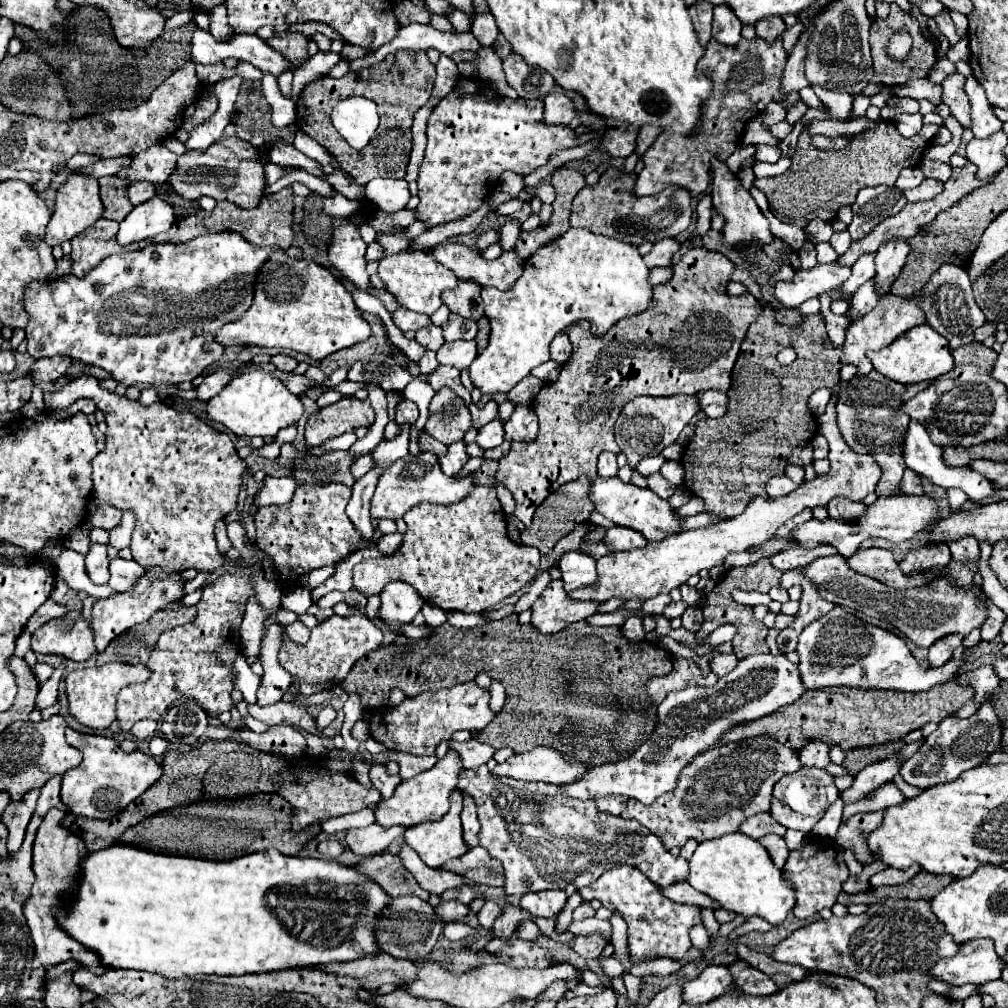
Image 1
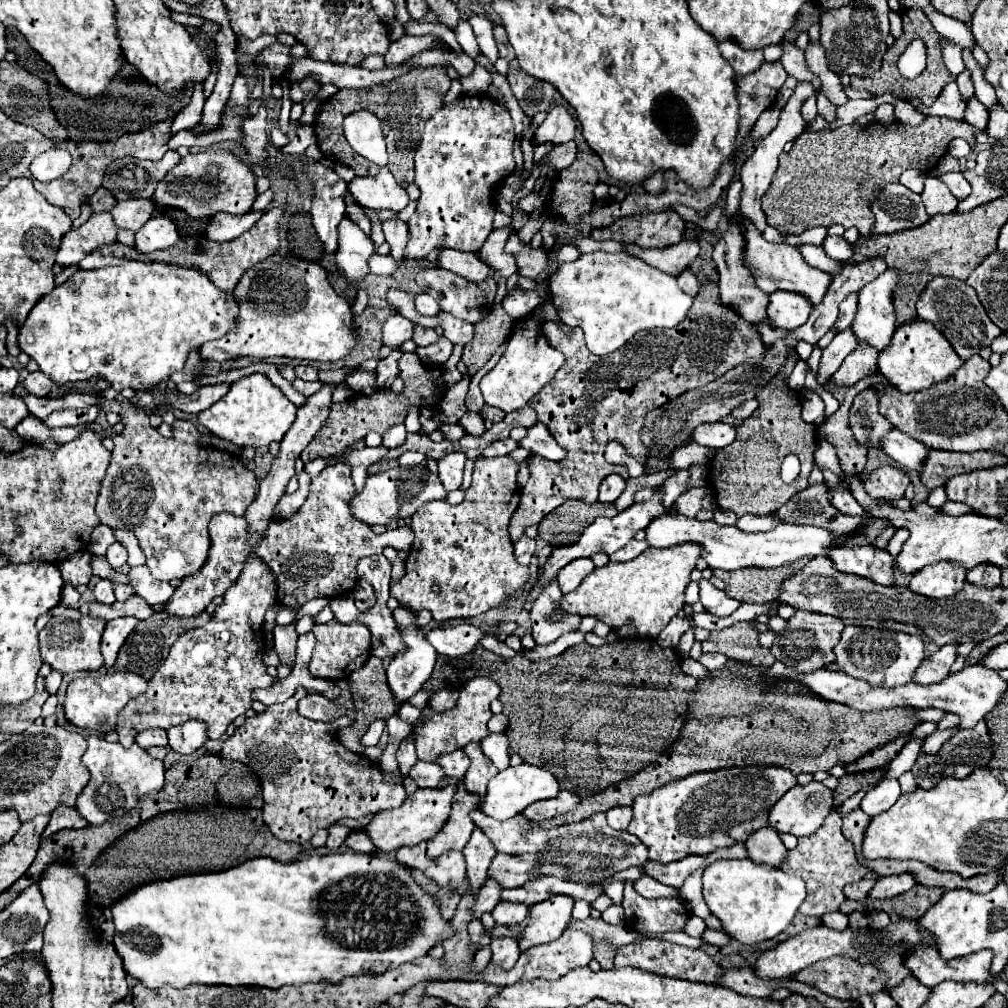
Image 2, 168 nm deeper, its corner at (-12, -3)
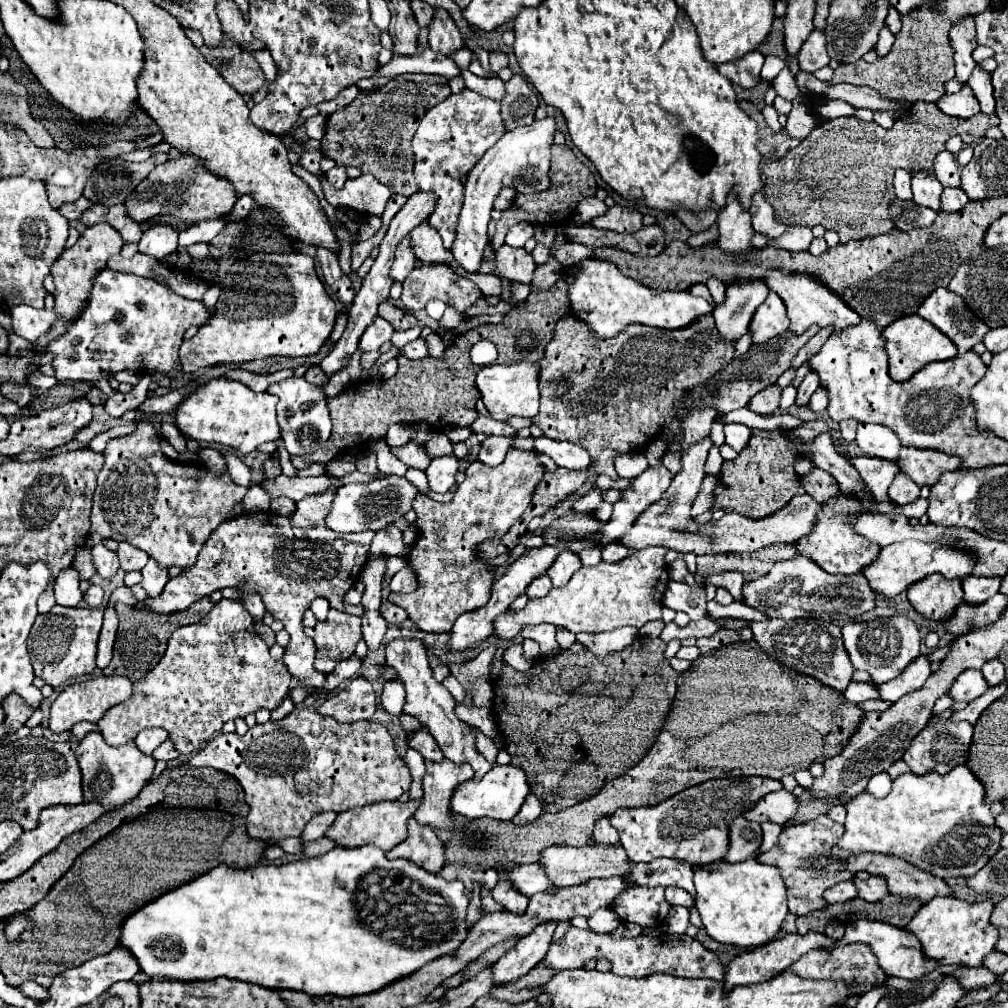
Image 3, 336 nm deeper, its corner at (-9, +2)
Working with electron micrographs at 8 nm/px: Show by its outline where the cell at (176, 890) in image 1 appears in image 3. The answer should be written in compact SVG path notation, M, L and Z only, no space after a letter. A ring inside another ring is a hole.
M335 846L323 856L315 858L301 858L297 862L289 862L283 866L273 864L261 864L255 868L243 868L243 870L231 870L225 864L217 866L215 870L209 870L207 874L171 890L169 894L149 902L135 914L131 914L123 926L121 926L121 946L129 948L135 958L141 964L141 970L151 980L181 980L181 982L195 982L195 980L215 980L215 978L229 978L229 980L241 980L249 984L259 984L273 990L299 990L309 996L361 996L377 992L391 982L397 982L399 978L411 976L415 970L423 968L427 962L433 962L441 956L451 956L457 952L459 944L469 934L469 924L465 920L469 898L465 894L465 886L461 882L447 882L439 874L429 874L407 860L389 860L383 850L377 846L359 846L359 848L341 848Z

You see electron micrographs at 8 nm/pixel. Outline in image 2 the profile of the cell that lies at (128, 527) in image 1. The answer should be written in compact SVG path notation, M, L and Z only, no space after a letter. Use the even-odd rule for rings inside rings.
M116 541L114 545L108 547L106 559L108 559L108 563L110 563L114 569L120 569L120 567L126 563L126 559L128 559L128 551L124 551L124 545Z

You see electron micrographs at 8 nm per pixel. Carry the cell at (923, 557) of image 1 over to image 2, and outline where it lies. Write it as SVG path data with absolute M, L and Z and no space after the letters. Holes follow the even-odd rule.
M934 563L924 567L924 571L916 571L908 587L914 593L940 599L960 591L964 583L966 583L966 571L960 571L956 563Z

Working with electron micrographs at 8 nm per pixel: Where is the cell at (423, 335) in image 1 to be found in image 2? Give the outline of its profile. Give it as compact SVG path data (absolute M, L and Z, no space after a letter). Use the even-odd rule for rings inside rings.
M416 325L416 329L414 329L414 337L412 337L412 341L414 341L416 345L420 345L420 347L428 347L428 345L436 343L438 339L440 339L440 335L438 335L434 329Z

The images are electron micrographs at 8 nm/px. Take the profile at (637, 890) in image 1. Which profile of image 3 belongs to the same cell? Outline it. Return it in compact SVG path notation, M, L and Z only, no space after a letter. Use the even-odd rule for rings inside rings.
M631 886L613 898L609 906L621 920L639 924L641 928L659 926L667 916L671 904L665 900L663 888L643 888Z

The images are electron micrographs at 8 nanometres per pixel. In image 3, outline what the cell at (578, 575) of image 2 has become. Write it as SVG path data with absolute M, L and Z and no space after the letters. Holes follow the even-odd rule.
M563 550L553 566L547 570L547 576L551 578L553 586L565 586L569 582L569 578L573 576L573 572L577 572L581 568L581 560L575 552L569 552L569 550Z

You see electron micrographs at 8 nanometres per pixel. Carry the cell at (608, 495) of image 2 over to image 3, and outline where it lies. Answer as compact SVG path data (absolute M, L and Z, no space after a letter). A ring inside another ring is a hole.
M589 490L583 498L575 500L573 506L571 506L571 512L593 512L597 508L597 504L601 502L601 490Z

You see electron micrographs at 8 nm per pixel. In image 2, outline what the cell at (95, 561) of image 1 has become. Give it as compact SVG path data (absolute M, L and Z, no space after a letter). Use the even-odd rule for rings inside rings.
M100 579L100 583L94 587L94 595L96 595L96 601L100 601L100 603L114 603L116 601L114 585L110 579Z

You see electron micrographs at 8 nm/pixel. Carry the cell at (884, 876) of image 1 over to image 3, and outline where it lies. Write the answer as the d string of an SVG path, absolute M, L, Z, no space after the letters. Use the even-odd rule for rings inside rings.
M871 876L867 882L859 880L859 878L853 878L853 884L859 892L859 898L867 900L867 902L877 902L881 900L883 896L889 894L889 888L887 888L887 882L879 876Z

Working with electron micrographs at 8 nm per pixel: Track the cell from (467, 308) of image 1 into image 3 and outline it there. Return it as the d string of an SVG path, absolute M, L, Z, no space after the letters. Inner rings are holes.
M433 264L433 266L417 266L409 272L407 280L403 282L403 294L401 294L401 302L405 304L405 308L409 310L421 310L425 308L425 304L429 300L441 300L447 306L453 306L459 312L465 312L467 308L471 308L479 298L481 298L481 290L477 290L477 286L469 280L459 276L451 266L447 264Z

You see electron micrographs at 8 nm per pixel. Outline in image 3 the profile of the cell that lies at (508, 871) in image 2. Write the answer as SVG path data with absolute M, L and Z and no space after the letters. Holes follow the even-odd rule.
M549 846L543 850L539 860L549 880L559 886L579 886L581 882L587 882L591 878L611 878L611 876L625 876L629 874L629 858L625 856L625 850L621 846L615 848L603 848L603 846L583 846L583 848L565 848L565 846Z

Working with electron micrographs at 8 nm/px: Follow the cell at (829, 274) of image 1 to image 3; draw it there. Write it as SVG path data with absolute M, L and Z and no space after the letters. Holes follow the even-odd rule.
M769 292L765 302L755 310L753 320L749 324L753 344L763 344L773 336L783 334L789 328L789 318L785 312L785 304L775 292Z

